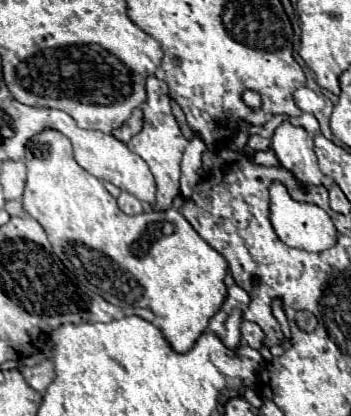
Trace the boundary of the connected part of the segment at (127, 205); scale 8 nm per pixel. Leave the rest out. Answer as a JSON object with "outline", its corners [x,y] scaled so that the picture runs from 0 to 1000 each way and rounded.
{"outline":[[[345,464],[339,469],[339,478],[333,478],[333,488],[339,488],[339,502],[350,507],[350,512],[362,512],[362,517],[396,517],[396,512],[407,512],[407,488],[390,478],[390,474],[379,474],[373,464]]]}

